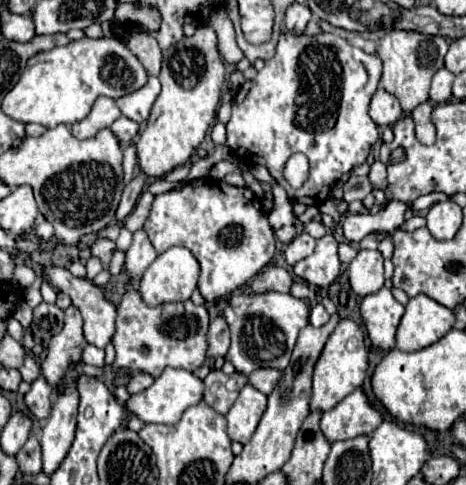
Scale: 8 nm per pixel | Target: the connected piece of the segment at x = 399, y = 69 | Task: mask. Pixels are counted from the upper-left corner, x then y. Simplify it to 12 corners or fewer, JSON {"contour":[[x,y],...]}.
{"contour":[[390,30],[376,54],[404,114],[428,100],[442,36]]}

